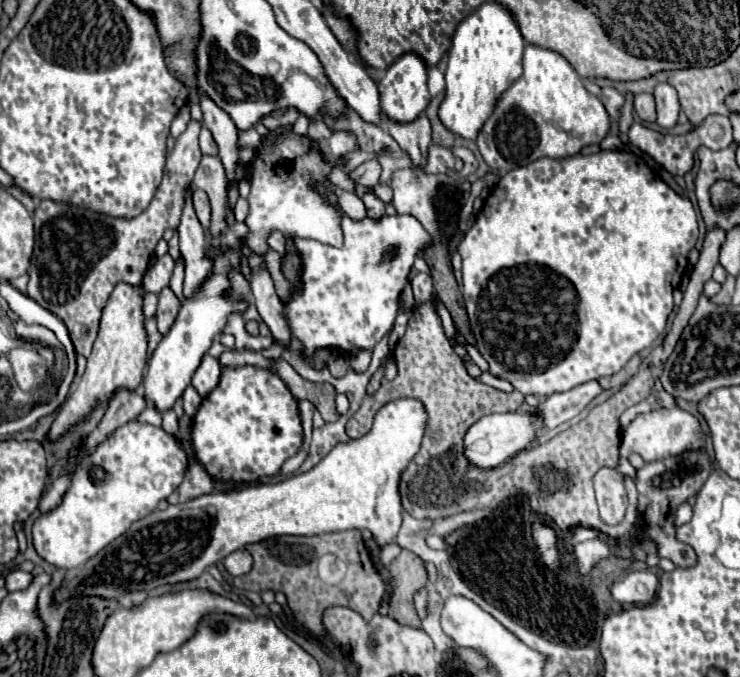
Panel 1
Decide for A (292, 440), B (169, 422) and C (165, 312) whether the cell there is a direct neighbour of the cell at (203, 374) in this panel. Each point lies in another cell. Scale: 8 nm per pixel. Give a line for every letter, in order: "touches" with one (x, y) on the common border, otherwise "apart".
A: touches (215, 386)
B: apart
C: apart

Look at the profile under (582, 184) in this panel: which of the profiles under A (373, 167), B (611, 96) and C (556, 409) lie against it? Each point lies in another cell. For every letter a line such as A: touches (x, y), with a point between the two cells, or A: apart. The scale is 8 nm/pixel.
A: apart
B: apart
C: touches (568, 389)

